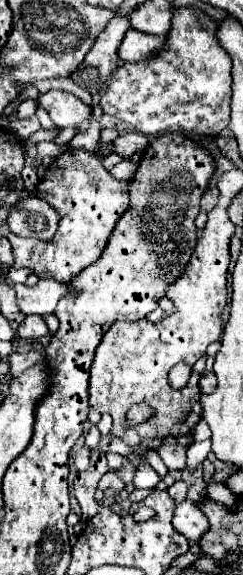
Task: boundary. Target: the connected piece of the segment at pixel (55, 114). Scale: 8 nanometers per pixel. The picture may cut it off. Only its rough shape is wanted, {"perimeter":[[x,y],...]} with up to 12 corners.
{"perimeter":[[65,91],[39,95],[39,105],[61,129],[85,125],[93,105]]}

